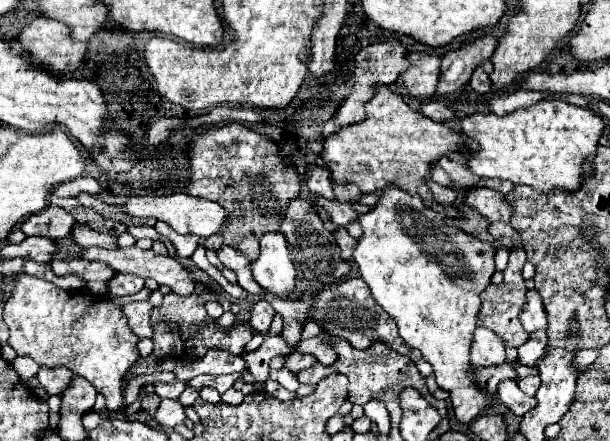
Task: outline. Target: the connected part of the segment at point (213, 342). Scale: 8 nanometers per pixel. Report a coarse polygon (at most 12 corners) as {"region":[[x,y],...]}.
{"region":[[165,294],[151,310],[153,352],[137,364],[237,352],[193,294]]}

